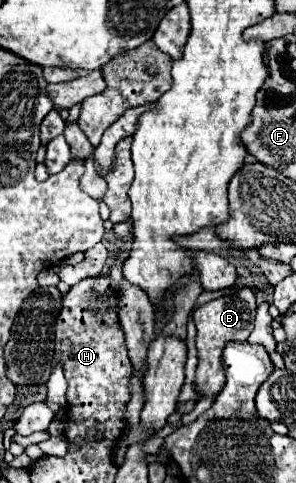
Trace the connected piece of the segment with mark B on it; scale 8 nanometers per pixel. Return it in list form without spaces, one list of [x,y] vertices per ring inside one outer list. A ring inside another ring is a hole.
[[[243,278],[237,280],[237,284],[241,284],[243,288],[239,288],[237,294],[233,296],[225,296],[225,298],[217,298],[211,300],[203,306],[199,306],[193,314],[195,326],[197,326],[197,376],[195,376],[195,392],[199,396],[217,396],[223,390],[225,384],[225,370],[221,364],[221,352],[225,348],[227,342],[247,342],[251,328],[255,324],[255,294],[251,288],[247,288],[247,282]]]

